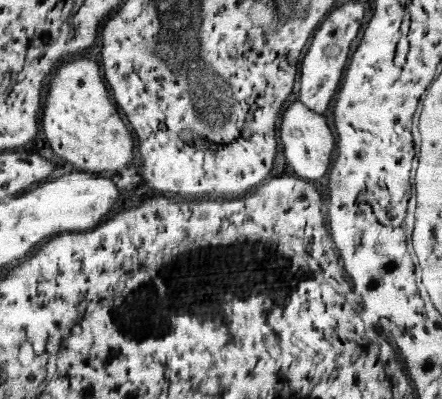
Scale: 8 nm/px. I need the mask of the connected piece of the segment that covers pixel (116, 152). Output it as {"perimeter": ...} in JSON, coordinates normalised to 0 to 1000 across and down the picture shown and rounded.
{"perimeter":[[[181,145],[140,160],[140,170],[113,195],[113,226],[95,281],[95,316],[118,376],[158,411],[195,431],[290,421],[299,411],[303,346],[276,306],[267,271],[244,246],[244,221],[217,155]]]}

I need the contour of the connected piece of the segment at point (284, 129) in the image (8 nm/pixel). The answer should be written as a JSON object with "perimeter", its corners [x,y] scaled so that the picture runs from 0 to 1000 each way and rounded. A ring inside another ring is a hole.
{"perimeter":[[[679,256],[656,261],[638,286],[638,316],[633,316],[643,391],[652,411],[665,421],[665,431],[697,451],[719,451],[742,431],[747,396],[756,381],[756,341],[738,306],[738,296],[710,278],[704,278]]]}

